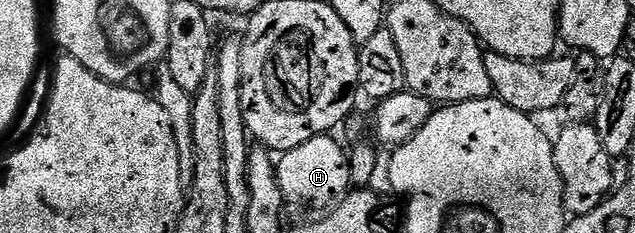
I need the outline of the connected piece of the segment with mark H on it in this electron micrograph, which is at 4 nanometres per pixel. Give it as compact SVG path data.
M331 133L319 134L306 140L306 144L298 144L298 148L290 148L279 155L276 162L278 188L289 211L327 212L353 189L349 151L343 150L332 137Z

